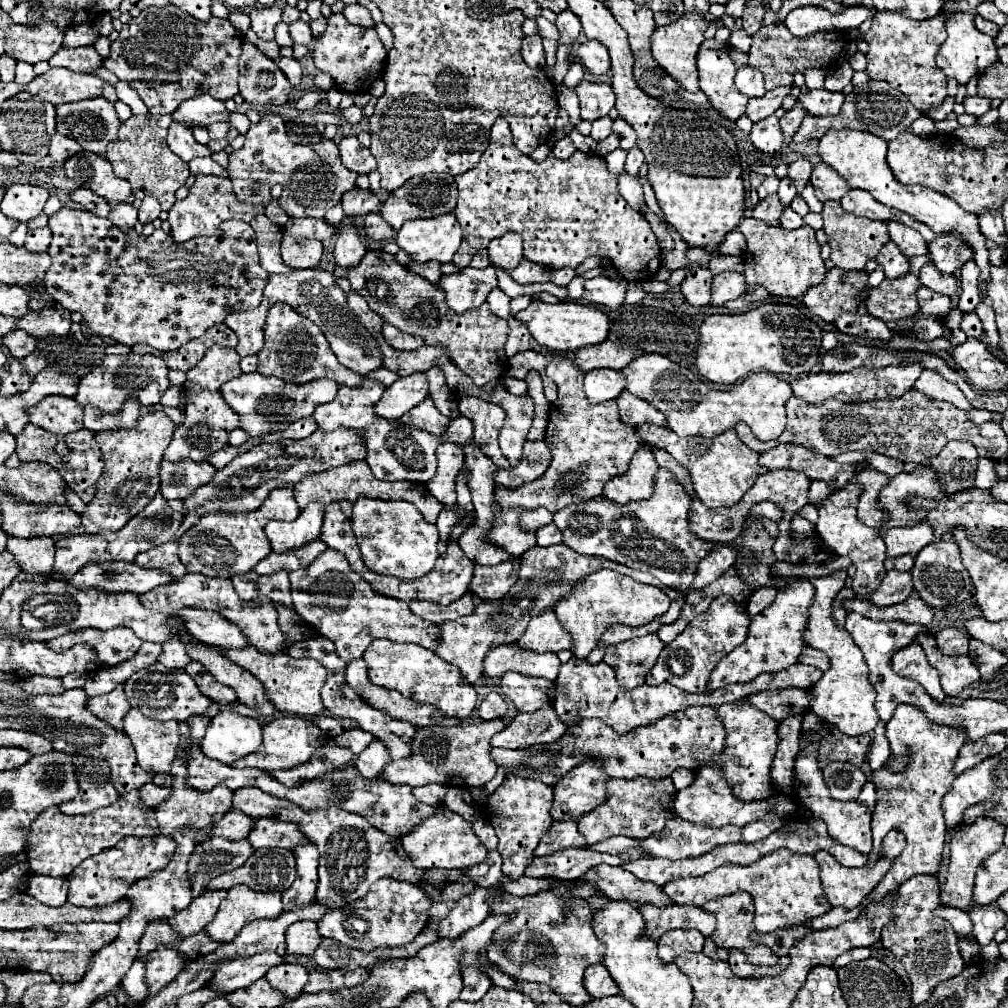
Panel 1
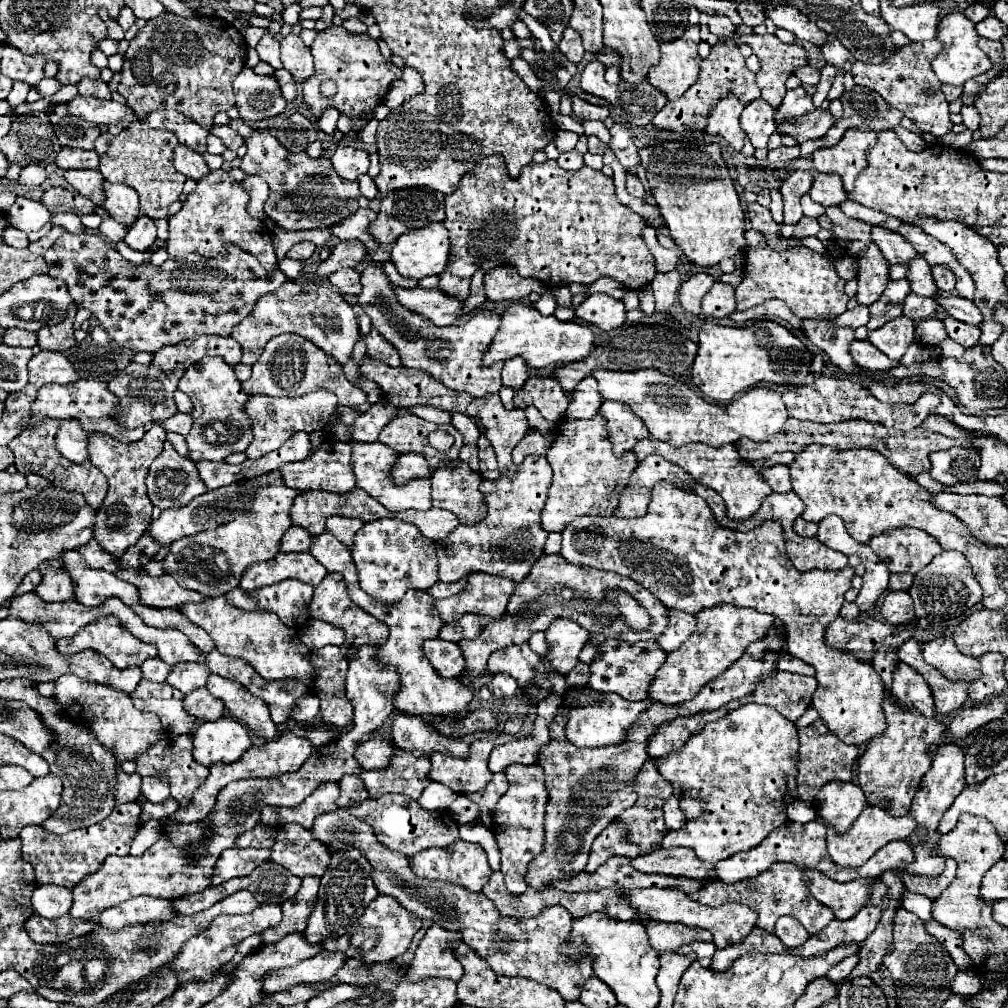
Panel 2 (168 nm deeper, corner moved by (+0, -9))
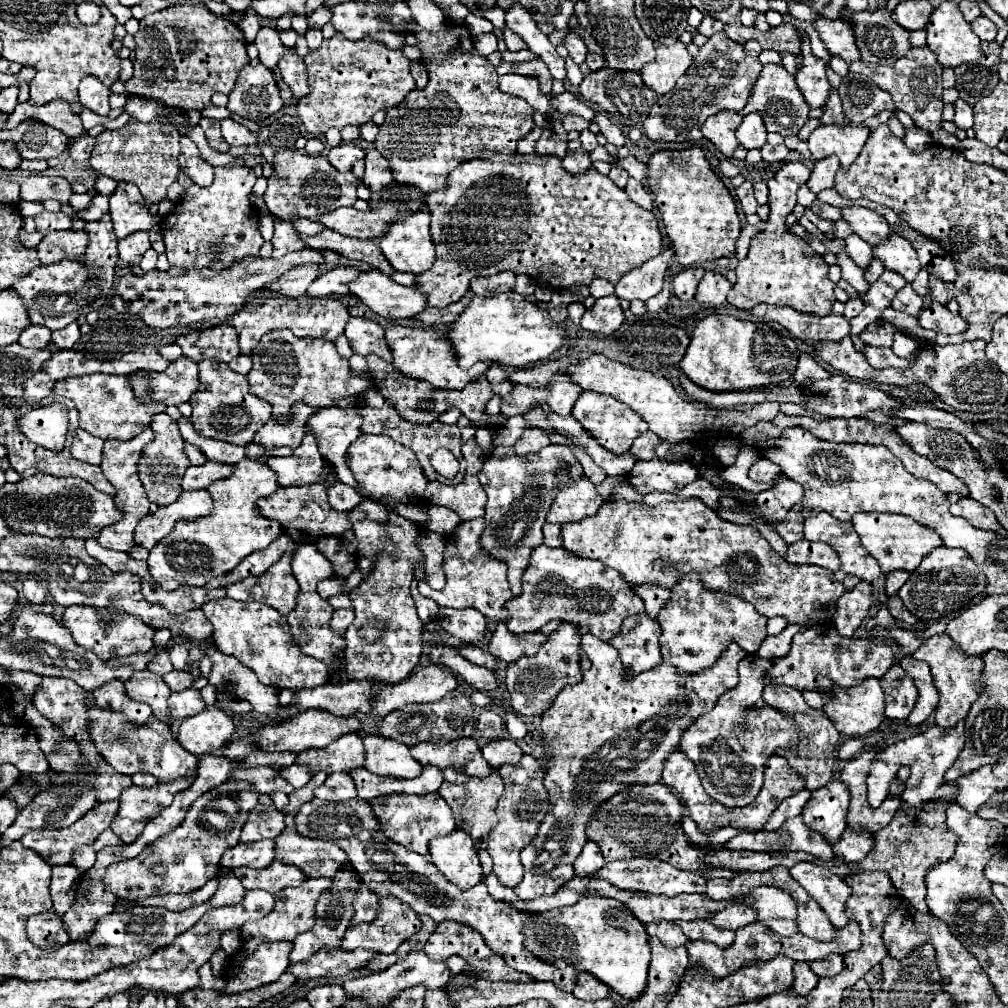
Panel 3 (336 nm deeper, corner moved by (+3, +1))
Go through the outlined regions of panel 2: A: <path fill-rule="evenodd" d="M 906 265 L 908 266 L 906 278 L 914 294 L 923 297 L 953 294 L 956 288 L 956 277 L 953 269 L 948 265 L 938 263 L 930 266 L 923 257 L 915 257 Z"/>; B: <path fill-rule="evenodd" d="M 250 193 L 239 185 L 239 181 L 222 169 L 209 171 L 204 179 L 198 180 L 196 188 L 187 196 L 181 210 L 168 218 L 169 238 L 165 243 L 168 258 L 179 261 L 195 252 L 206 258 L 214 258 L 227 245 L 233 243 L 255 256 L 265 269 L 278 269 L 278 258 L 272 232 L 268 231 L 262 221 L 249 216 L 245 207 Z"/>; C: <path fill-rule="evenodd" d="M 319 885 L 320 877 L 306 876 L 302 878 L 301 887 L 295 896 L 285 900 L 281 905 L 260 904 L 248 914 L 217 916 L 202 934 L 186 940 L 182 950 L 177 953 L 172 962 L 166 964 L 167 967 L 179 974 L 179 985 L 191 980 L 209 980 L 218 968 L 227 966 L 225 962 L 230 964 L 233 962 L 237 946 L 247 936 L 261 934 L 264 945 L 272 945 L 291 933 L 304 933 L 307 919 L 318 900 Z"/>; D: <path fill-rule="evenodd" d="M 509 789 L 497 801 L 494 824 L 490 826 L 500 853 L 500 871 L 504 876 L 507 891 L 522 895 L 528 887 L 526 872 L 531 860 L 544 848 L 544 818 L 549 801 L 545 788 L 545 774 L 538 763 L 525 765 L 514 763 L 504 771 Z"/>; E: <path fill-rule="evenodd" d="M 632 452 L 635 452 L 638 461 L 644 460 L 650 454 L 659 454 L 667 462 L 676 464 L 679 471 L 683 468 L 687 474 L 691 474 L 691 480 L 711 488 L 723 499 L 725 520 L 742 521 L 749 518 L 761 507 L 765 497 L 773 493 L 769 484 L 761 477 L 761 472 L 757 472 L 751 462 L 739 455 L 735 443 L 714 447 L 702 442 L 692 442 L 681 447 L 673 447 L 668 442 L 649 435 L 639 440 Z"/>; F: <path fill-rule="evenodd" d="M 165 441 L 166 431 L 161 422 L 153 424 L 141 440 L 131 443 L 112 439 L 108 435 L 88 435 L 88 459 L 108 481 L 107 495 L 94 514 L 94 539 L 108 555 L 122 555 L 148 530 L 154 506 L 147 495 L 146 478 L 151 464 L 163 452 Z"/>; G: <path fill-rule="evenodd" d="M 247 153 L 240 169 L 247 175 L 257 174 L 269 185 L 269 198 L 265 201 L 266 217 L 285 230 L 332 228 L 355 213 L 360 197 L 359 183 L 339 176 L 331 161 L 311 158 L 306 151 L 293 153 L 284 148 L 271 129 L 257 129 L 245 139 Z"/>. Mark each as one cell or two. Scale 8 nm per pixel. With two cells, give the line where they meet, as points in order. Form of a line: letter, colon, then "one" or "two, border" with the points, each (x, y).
A: two, border (930, 266), (935, 286), (941, 293)
B: one
C: two, border (281, 905), (281, 918), (261, 934)
D: one
E: one
F: one
G: one

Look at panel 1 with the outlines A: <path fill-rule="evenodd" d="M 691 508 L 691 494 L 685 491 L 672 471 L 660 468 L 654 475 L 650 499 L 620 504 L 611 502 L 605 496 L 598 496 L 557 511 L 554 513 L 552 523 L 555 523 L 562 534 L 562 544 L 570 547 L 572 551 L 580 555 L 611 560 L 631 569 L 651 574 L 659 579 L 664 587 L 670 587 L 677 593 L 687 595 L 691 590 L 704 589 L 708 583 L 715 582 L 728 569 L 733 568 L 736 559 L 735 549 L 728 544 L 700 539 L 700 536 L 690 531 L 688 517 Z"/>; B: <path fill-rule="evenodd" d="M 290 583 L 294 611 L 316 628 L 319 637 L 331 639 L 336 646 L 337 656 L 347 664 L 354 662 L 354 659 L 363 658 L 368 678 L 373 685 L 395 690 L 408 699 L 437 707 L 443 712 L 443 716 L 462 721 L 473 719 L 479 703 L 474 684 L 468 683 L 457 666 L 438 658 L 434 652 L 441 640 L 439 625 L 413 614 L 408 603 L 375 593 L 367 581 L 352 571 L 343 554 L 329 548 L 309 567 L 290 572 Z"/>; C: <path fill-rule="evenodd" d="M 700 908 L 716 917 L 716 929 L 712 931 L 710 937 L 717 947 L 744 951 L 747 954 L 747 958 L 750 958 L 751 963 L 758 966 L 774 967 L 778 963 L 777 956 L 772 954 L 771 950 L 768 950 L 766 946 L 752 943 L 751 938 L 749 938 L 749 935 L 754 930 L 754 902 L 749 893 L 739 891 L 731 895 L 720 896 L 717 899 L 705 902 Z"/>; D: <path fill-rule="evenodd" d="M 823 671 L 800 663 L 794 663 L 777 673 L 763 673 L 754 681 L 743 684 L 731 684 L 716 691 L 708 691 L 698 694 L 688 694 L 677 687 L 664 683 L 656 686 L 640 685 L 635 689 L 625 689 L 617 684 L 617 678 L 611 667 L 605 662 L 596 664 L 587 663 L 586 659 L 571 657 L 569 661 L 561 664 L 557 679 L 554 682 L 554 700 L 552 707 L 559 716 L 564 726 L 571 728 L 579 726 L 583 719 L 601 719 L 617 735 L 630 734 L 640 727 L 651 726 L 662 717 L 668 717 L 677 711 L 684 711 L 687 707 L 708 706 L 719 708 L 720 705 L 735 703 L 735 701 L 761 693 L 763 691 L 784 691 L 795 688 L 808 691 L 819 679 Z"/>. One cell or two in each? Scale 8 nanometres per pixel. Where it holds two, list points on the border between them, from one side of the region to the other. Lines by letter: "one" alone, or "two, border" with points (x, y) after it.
A: two, border (720, 545), (696, 567), (691, 585), (692, 589)
B: two, border (433, 651), (418, 644), (395, 643), (387, 639), (375, 639), (362, 653), (362, 657)
C: one
D: one

